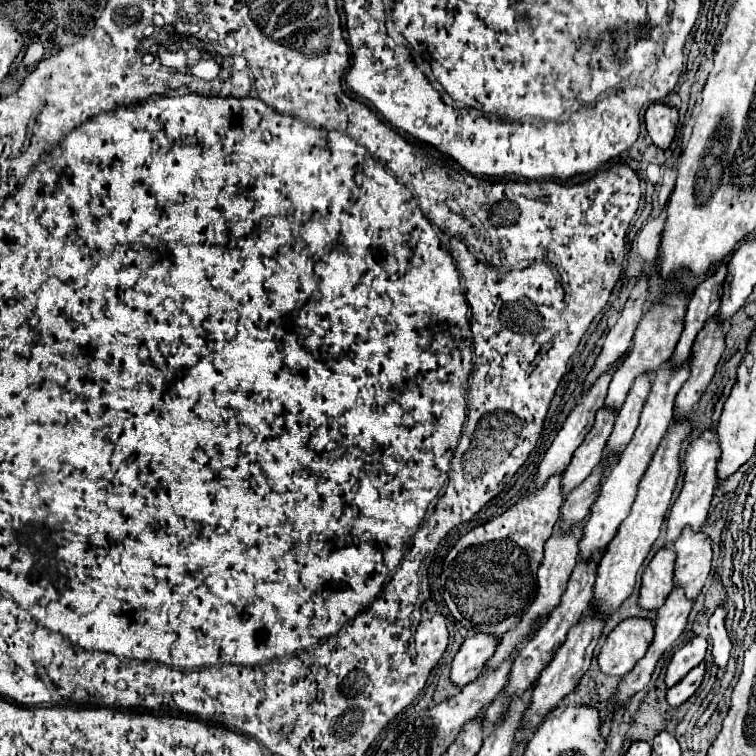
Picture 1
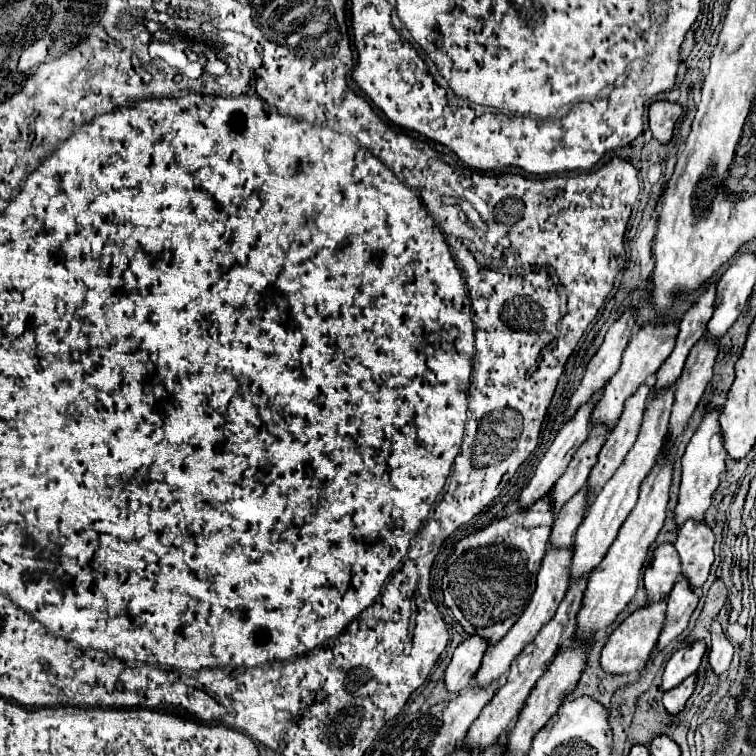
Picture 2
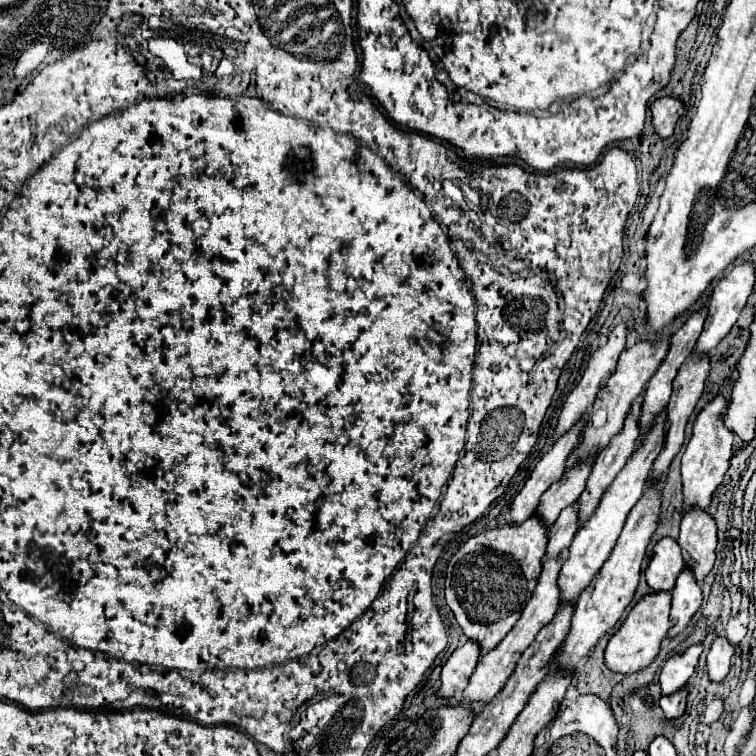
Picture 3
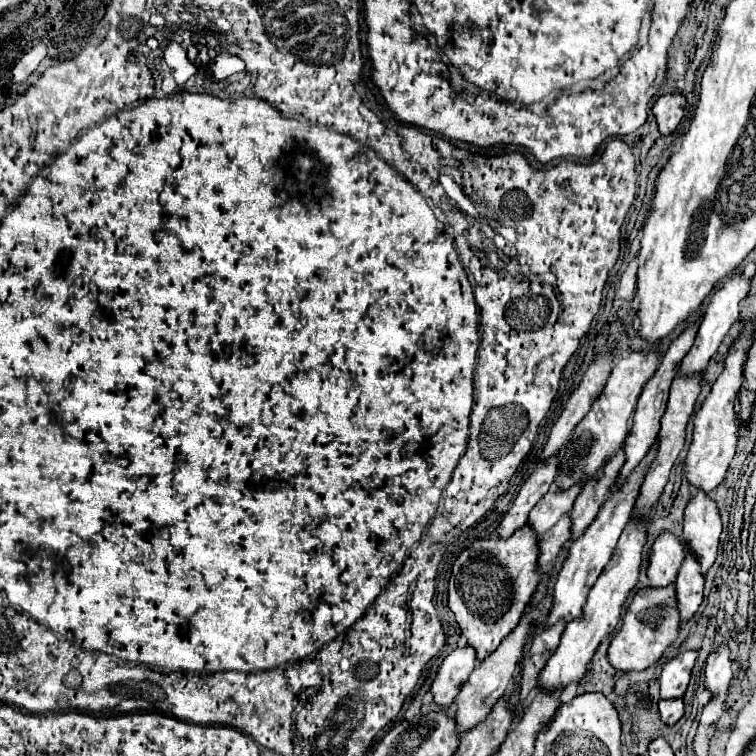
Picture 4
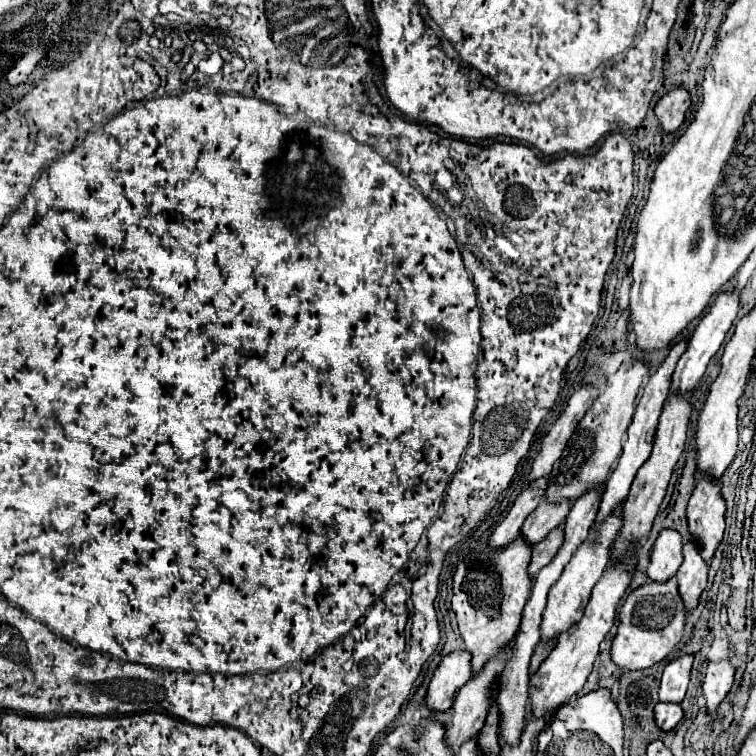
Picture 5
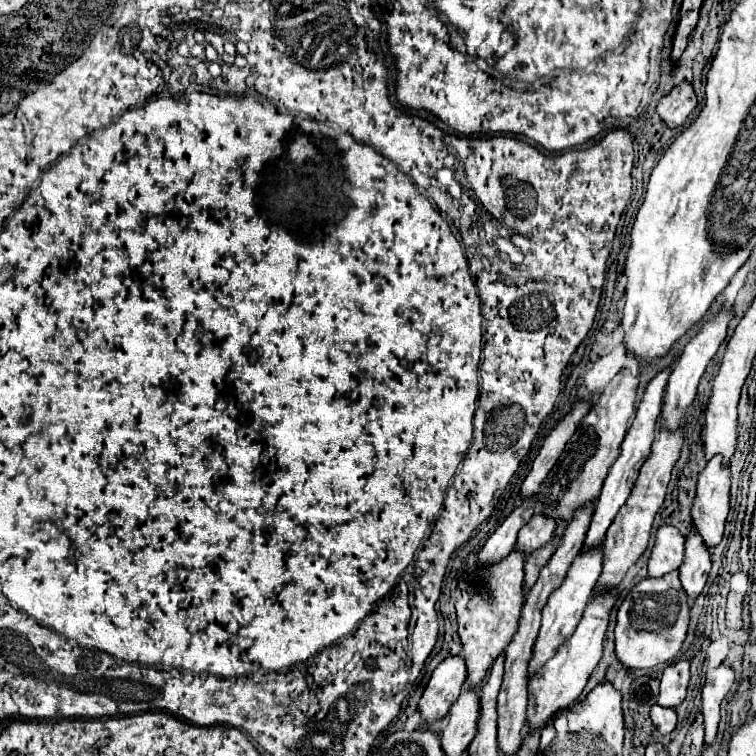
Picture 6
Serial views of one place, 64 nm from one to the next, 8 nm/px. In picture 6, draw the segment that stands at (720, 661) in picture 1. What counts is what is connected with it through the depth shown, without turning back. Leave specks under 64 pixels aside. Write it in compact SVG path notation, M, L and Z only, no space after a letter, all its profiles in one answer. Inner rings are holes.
M720 664L718 668L708 670L706 676L708 678L702 688L702 714L704 714L704 728L706 728L704 742L706 742L706 746L710 746L718 734L720 702L724 700L730 686L734 684L734 672L730 666Z

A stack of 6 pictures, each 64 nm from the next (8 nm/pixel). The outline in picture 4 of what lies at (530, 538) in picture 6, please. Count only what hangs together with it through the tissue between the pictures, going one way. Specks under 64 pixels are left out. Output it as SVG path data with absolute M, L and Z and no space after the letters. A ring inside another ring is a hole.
M574 486L570 490L558 490L550 488L548 494L532 508L528 516L528 526L534 530L534 534L540 538L544 532L548 532L564 514L572 510L572 504L576 496L580 494L580 486Z

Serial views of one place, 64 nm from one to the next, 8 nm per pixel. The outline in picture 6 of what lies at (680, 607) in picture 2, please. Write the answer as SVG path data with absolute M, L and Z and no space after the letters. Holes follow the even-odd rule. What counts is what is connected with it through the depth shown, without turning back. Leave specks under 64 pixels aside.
M692 528L692 532L686 536L686 558L678 568L680 582L690 598L696 598L706 584L706 578L712 568L710 556L712 554L708 552L708 548L704 548L704 542L700 540L700 536L696 536L696 530Z

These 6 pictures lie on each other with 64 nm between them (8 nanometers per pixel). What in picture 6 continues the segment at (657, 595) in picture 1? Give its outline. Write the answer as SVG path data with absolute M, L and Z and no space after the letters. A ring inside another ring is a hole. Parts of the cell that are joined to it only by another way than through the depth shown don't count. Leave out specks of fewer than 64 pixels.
M662 524L656 532L656 542L652 548L652 556L648 560L648 576L664 576L684 560L684 536L678 528L670 524Z

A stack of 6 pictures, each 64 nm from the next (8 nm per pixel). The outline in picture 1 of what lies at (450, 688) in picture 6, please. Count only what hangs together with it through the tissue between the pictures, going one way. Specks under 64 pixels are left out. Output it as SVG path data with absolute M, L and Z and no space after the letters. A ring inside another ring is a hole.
M474 634L466 638L452 660L450 682L460 688L474 682L480 676L486 660L494 654L496 644L498 644L498 638L488 634Z

